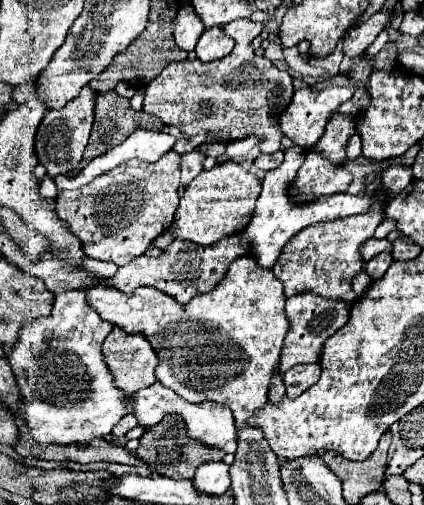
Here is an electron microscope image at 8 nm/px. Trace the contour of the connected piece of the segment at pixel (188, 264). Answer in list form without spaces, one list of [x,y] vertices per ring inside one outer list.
[[[240,235],[224,237],[212,245],[196,245],[192,241],[176,239],[164,249],[164,255],[160,255],[156,259],[140,255],[132,263],[120,267],[116,271],[116,275],[106,281],[108,281],[108,285],[114,285],[122,293],[132,293],[140,285],[150,285],[150,287],[156,287],[162,293],[174,297],[180,305],[186,305],[194,295],[214,289],[214,285],[224,277],[230,261],[234,261],[240,255],[250,255],[248,247],[240,243]]]

